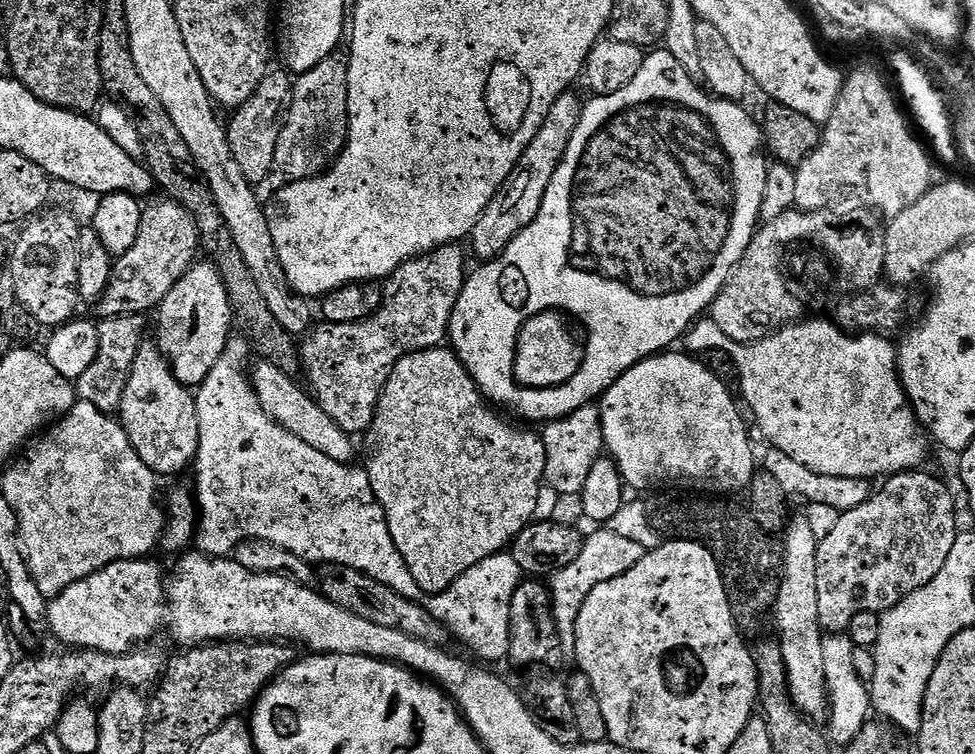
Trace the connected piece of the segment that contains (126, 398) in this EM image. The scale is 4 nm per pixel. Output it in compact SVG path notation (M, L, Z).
M144 342L138 350L122 394L118 419L138 458L142 458L157 477L172 476L195 461L200 445L196 397L185 384L178 382L155 343Z

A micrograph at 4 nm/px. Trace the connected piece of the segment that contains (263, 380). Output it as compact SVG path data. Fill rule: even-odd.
M265 362L258 364L257 368L255 365L251 369L250 379L258 402L266 410L268 417L290 430L294 438L302 438L306 446L314 446L314 450L326 454L326 458L334 458L334 462L339 464L351 465L356 456L356 448L352 445L353 437L343 432L334 422L334 418L330 418L330 414L326 414L326 410L322 410L322 406L303 387L299 388L295 379L278 370L277 366Z

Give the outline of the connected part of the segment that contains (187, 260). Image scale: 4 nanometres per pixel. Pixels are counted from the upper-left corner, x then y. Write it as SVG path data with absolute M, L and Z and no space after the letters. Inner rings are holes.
M148 210L141 211L138 238L134 238L134 246L113 263L108 285L99 298L99 315L103 319L139 316L150 313L151 308L152 311L159 309L166 294L170 294L189 268L197 263L196 252L201 251L201 246L196 223L188 212L181 211L179 215L151 216Z

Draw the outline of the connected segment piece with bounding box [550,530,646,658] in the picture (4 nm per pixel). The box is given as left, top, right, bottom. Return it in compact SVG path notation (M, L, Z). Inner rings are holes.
M596 530L593 536L589 535L585 539L582 554L578 554L578 558L574 558L574 562L570 562L570 566L558 570L551 576L550 593L553 622L557 628L557 636L560 639L561 650L565 657L572 658L576 655L578 614L582 614L582 606L586 602L586 598L590 598L590 590L594 590L594 586L602 586L602 582L610 582L610 578L618 578L618 574L626 574L626 570L630 570L630 566L638 566L638 562L642 562L645 551L646 549L642 546L638 546L638 542L629 542L626 538L618 538L618 534L607 530Z

